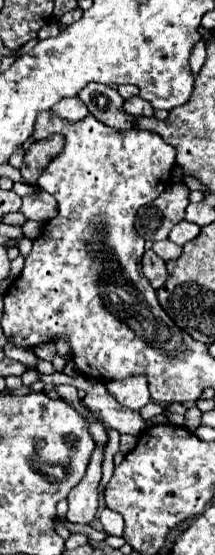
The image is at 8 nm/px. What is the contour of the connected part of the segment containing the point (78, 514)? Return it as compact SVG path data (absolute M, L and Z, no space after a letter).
M96 446L84 478L68 494L66 520L70 524L92 522L92 518L98 510L98 484L100 484L100 478L102 478L102 460L104 460L104 448Z

